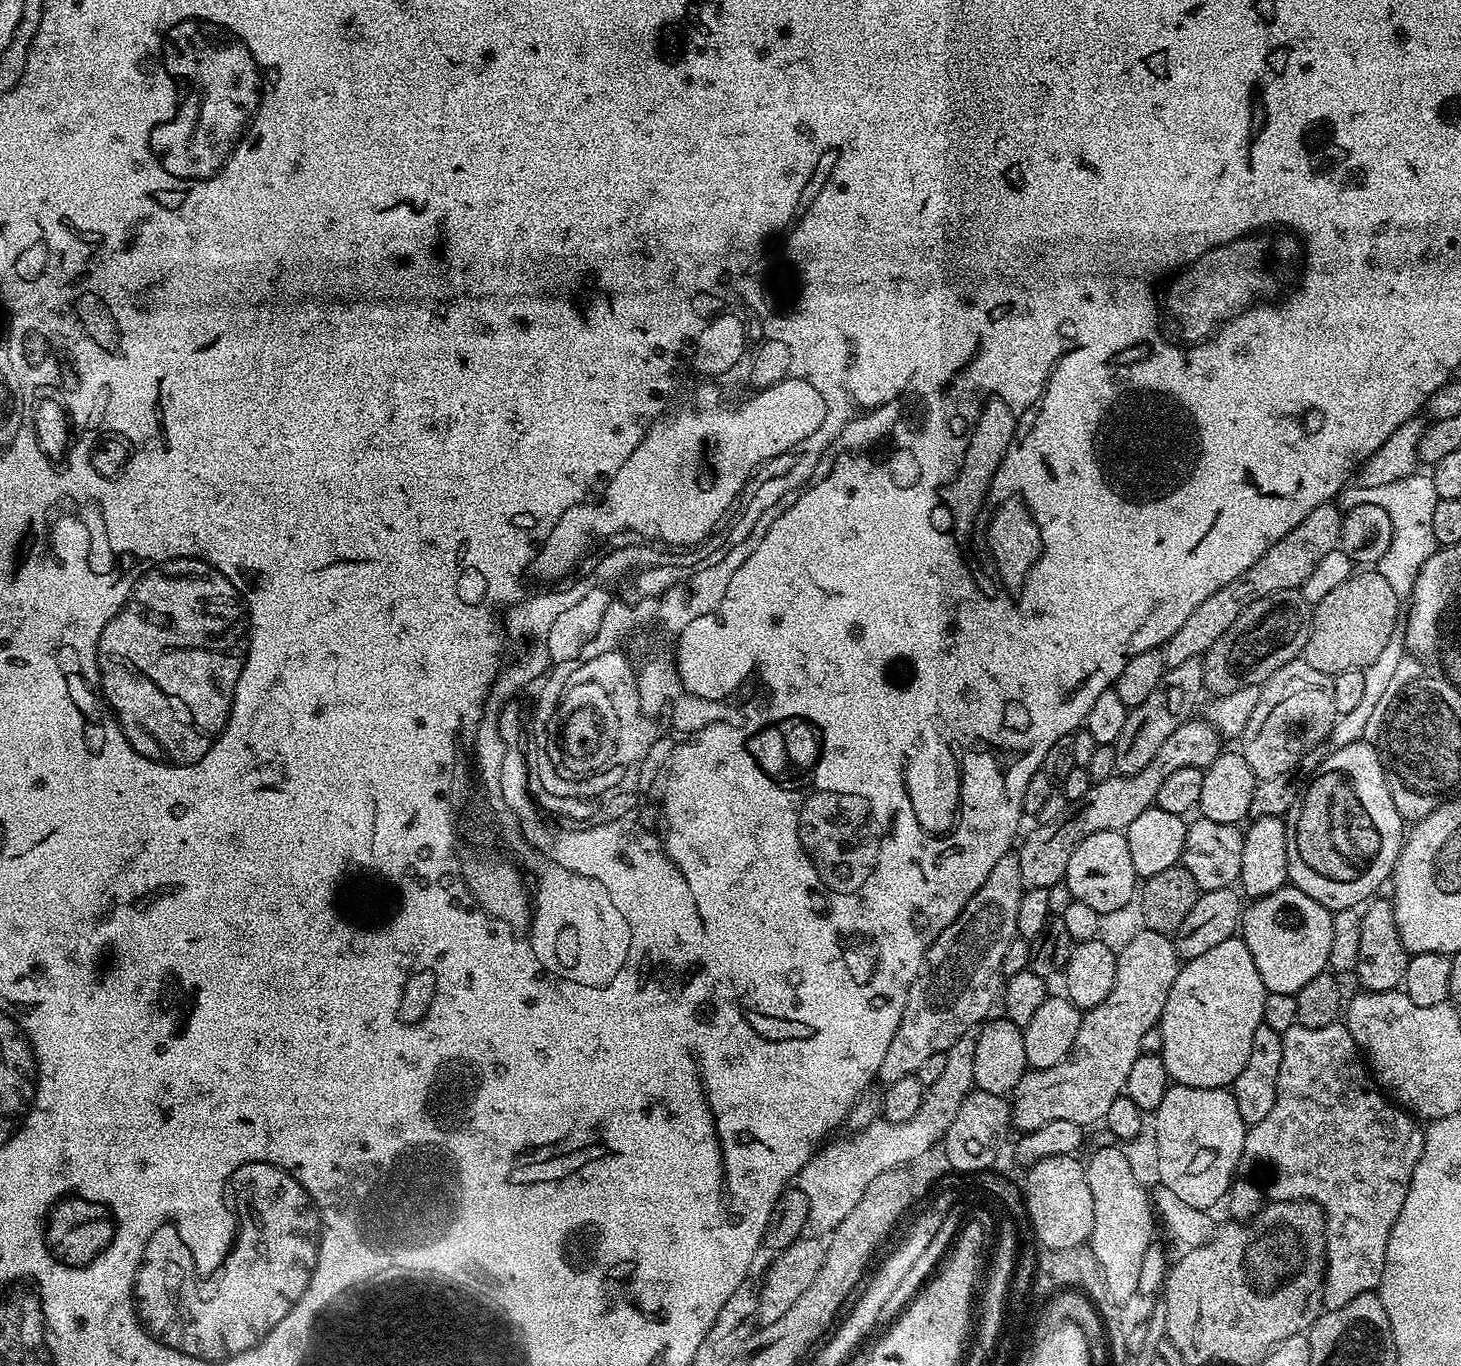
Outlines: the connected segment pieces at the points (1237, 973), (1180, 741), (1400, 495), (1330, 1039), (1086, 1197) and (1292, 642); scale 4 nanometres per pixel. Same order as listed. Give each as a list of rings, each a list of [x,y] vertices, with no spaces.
[[[1239,935],[1226,938],[1226,942],[1206,950],[1206,954],[1198,954],[1198,958],[1183,961],[1178,978],[1174,978],[1174,986],[1170,986],[1170,998],[1166,998],[1166,1010],[1162,1010],[1162,1018],[1158,1025],[1162,1034],[1162,1050],[1158,1055],[1164,1060],[1169,1081],[1195,1088],[1228,1088],[1232,1085],[1238,1078],[1238,1074],[1242,1074],[1242,1066],[1246,1066],[1246,1058],[1250,1058],[1250,1041],[1254,1038],[1254,1030],[1258,1030],[1258,1026],[1264,1023],[1265,995],[1266,989],[1262,982],[1262,974],[1258,974],[1258,966],[1254,966],[1250,946],[1246,946],[1246,942]]]
[[[1193,718],[1187,720],[1166,742],[1162,742],[1162,750],[1142,770],[1133,776],[1121,776],[1114,774],[1105,780],[1097,780],[1092,788],[1086,791],[1080,800],[1075,801],[1065,811],[1063,817],[1053,824],[1041,824],[1033,827],[1033,832],[1023,840],[1018,848],[1020,865],[1022,866],[1022,882],[1025,889],[1030,888],[1050,888],[1055,883],[1063,881],[1066,874],[1066,866],[1070,866],[1070,854],[1090,834],[1098,830],[1114,830],[1124,832],[1142,814],[1142,810],[1153,807],[1156,802],[1158,789],[1162,782],[1174,774],[1174,770],[1179,768],[1202,768],[1206,769],[1216,761],[1222,751],[1222,736],[1216,727],[1209,723],[1207,719]]]
[[[1420,475],[1398,478],[1398,482],[1366,488],[1362,492],[1363,503],[1382,506],[1382,510],[1390,514],[1392,537],[1386,554],[1380,559],[1378,571],[1382,578],[1386,578],[1386,582],[1390,582],[1394,594],[1401,598],[1411,597],[1418,572],[1422,570],[1426,558],[1433,556],[1438,547],[1434,538],[1434,506],[1440,500],[1440,496],[1434,490],[1431,475]]]
[[[1337,1022],[1321,1028],[1307,1028],[1295,1024],[1282,1034],[1282,1070],[1278,1074],[1278,1094],[1274,1102],[1274,1110],[1262,1118],[1262,1122],[1251,1125],[1244,1133],[1243,1167],[1253,1168],[1260,1172],[1259,1179],[1272,1200],[1310,1200],[1324,1212],[1326,1226],[1326,1275],[1324,1277],[1325,1309],[1341,1308],[1367,1292],[1376,1292],[1382,1282],[1384,1263],[1386,1262],[1386,1242],[1390,1238],[1390,1230],[1394,1230],[1394,1222],[1398,1214],[1402,1214],[1402,1206],[1406,1202],[1406,1194],[1410,1190],[1410,1182],[1414,1174],[1414,1166],[1418,1166],[1418,1158],[1424,1149],[1424,1133],[1421,1125],[1405,1109],[1397,1106],[1381,1089],[1370,1075],[1362,1053],[1357,1048],[1350,1030],[1343,1023]]]
[[[1075,1155],[1042,1158],[1027,1169],[1028,1177],[1022,1183],[1023,1201],[1027,1205],[1028,1220],[1035,1239],[1047,1251],[1070,1250],[1089,1243],[1094,1226],[1094,1198],[1090,1194],[1090,1182],[1086,1182],[1084,1164],[1076,1161]]]
[[[1282,590],[1246,606],[1246,610],[1210,646],[1202,659],[1204,662],[1204,687],[1213,697],[1228,696],[1243,687],[1263,684],[1282,666],[1297,659],[1310,638],[1312,608],[1296,590]]]

